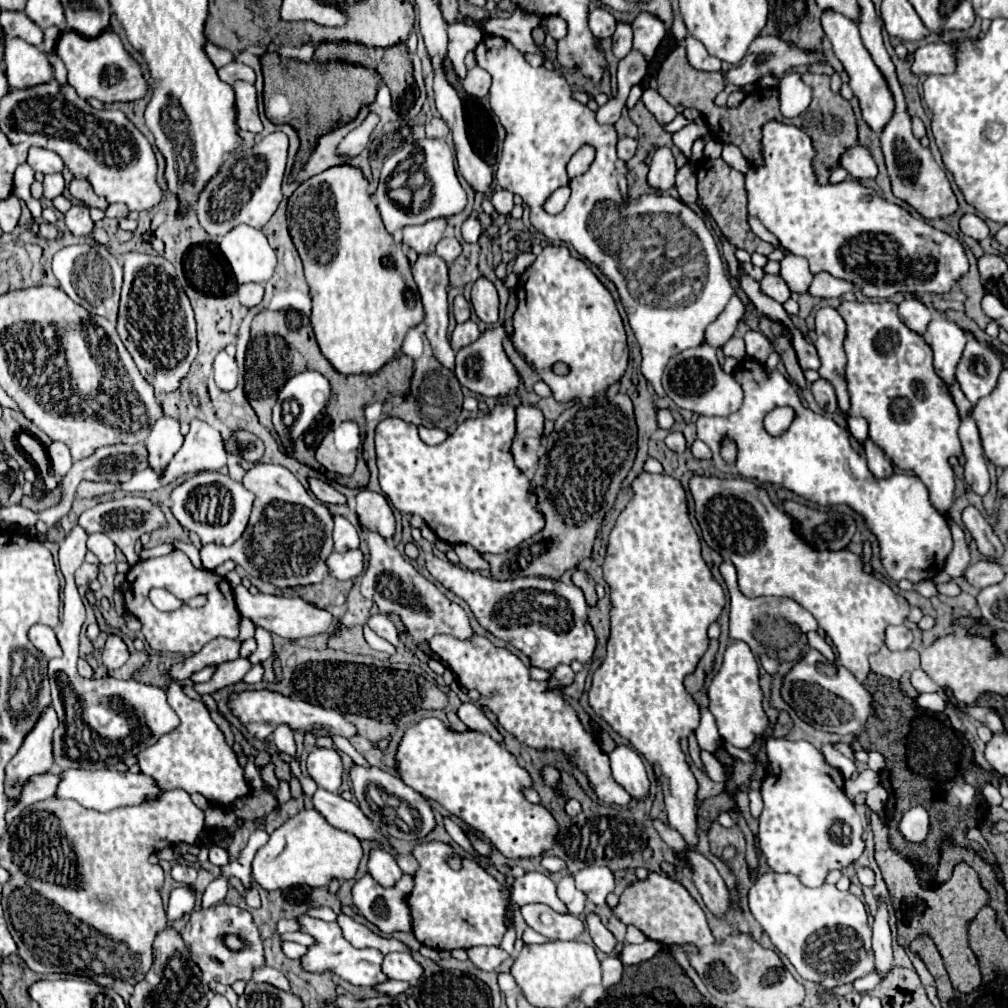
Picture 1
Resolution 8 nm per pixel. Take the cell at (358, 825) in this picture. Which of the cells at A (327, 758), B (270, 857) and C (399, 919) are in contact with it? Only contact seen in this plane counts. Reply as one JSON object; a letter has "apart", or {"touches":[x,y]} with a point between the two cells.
{"A":{"touches":[327,790]},"B":{"touches":[336,827]},"C":"apart"}

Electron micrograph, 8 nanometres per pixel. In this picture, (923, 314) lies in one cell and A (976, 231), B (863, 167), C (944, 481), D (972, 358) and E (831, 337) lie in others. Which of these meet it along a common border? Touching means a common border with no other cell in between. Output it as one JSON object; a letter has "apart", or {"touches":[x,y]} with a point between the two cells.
{"A":"apart","B":"apart","C":{"touches":[905,324]},"D":"apart","E":"apart"}

